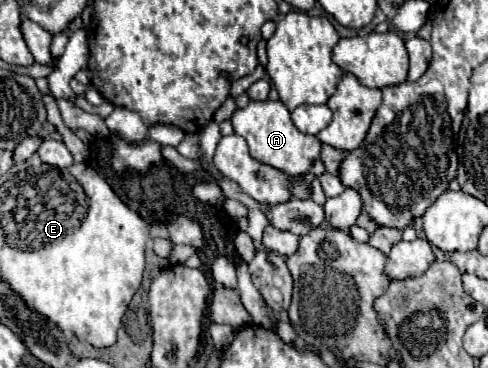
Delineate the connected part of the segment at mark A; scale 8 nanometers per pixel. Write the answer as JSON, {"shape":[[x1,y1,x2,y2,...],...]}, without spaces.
{"shape":[[250,100,244,108,238,108,230,118,234,132,244,136,248,142,248,148,252,152,252,158,272,164,274,168,280,168,282,172,288,172,290,176,306,174,310,164,320,158,320,140,316,136,302,134,290,120,288,108,280,100]]}

